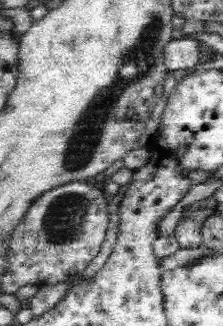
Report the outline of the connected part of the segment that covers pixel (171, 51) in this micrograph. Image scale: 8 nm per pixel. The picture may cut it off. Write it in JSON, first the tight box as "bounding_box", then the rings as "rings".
{"bounding_box":[164,36,199,70],"rings":[[[192,36],[172,39],[165,45],[164,62],[166,70],[188,69],[199,63],[199,42]]]}

